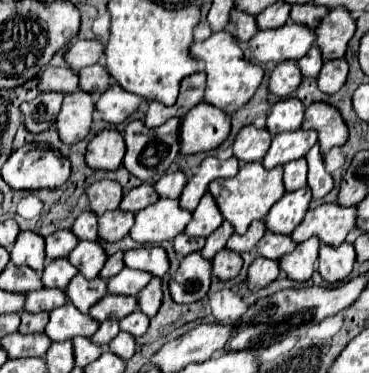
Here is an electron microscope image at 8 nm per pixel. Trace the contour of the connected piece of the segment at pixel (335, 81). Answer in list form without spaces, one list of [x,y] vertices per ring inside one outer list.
[[[343,58],[325,62],[323,70],[317,76],[319,90],[325,92],[325,94],[335,94],[345,84],[347,72],[349,72],[349,66],[347,66],[347,62]]]

